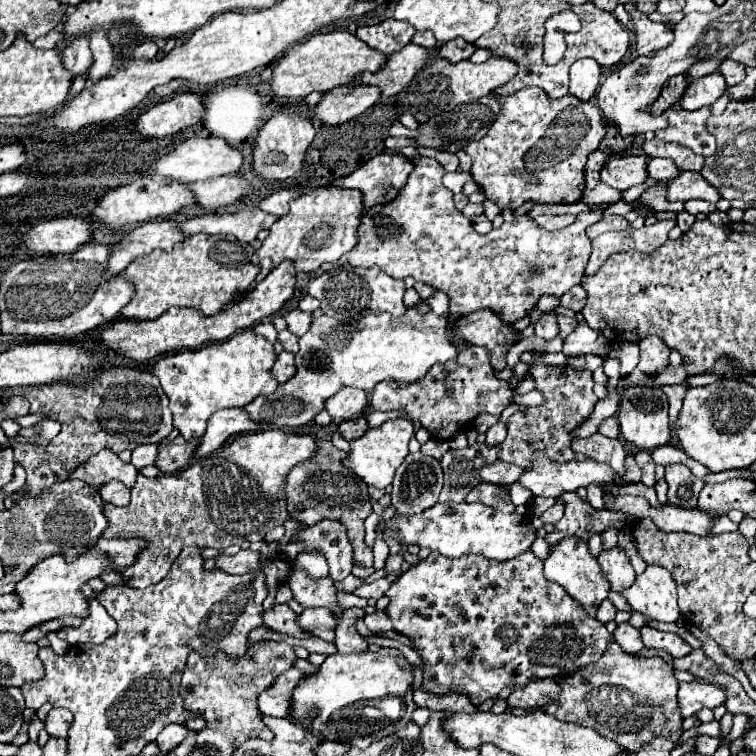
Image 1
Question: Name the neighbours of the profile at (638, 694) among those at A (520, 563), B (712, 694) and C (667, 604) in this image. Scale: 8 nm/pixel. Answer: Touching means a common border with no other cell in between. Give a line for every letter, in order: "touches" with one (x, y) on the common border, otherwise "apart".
A: touches (588, 664)
B: touches (678, 702)
C: apart

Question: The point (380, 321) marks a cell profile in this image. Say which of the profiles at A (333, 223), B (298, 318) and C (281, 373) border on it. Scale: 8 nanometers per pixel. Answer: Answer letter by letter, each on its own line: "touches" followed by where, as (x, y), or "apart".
A: apart
B: touches (309, 327)
C: touches (295, 371)

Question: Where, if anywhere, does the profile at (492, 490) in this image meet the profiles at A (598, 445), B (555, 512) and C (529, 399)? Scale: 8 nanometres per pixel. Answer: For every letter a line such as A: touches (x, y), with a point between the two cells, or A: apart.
A: apart
B: apart
C: apart

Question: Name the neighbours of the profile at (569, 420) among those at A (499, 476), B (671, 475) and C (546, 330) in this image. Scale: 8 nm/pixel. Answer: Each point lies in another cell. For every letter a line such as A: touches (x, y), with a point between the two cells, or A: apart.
A: touches (511, 463)
B: apart
C: apart

